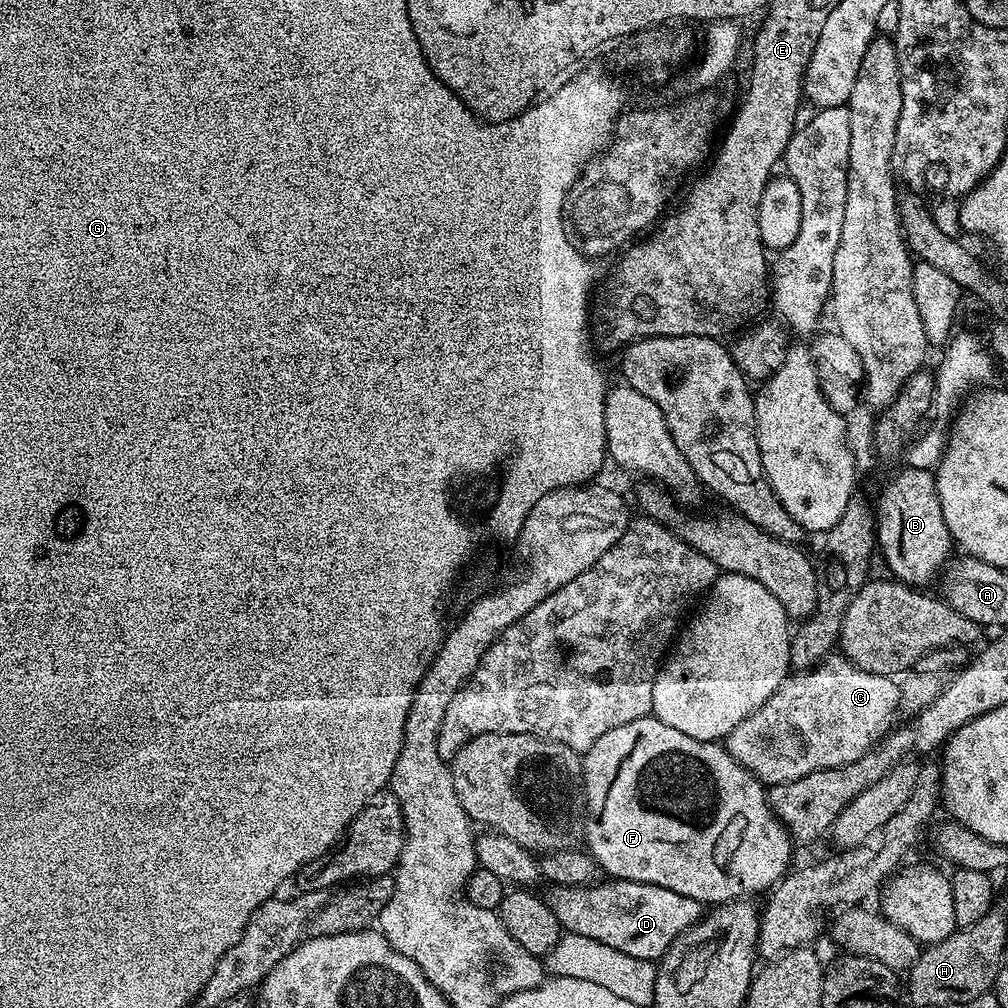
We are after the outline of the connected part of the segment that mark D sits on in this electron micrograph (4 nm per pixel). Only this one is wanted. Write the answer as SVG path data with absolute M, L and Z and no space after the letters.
M615 878L605 881L605 884L593 882L578 888L549 887L546 899L564 932L606 942L606 946L614 946L614 950L622 950L622 954L630 954L630 958L656 962L666 954L674 938L697 923L702 915L700 901L666 890L666 886Z

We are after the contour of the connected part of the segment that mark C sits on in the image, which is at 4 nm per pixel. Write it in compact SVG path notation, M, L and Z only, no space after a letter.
M829 654L808 671L793 671L789 674L778 686L778 690L774 690L774 694L770 694L770 698L766 698L766 702L762 702L762 706L758 710L754 710L745 720L738 722L738 726L734 726L734 730L726 737L726 747L731 756L745 770L752 773L761 784L771 786L782 782L794 782L794 778L802 778L806 774L814 774L818 770L826 770L827 768L841 768L862 758L862 754L869 752L873 745L893 727L892 719L898 716L899 712L900 684L893 677L870 674L866 670L855 668L842 654Z

